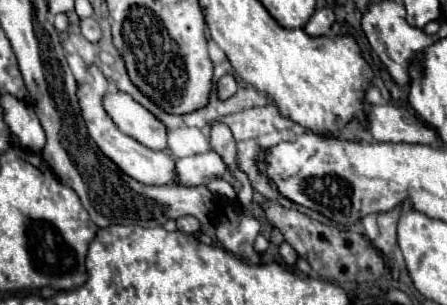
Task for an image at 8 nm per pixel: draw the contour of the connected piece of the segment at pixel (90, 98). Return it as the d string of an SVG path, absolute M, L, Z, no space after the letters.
M88 65L88 73L92 75L90 83L80 83L78 85L78 105L88 129L88 135L96 141L96 145L100 147L100 151L112 159L126 175L130 175L132 179L144 183L144 185L168 185L168 183L176 183L176 175L174 175L174 159L164 153L164 151L152 151L146 149L144 145L140 145L136 139L120 133L120 129L116 129L116 123L108 117L108 113L104 113L104 97L108 93L108 79L102 75L102 71L96 65Z

